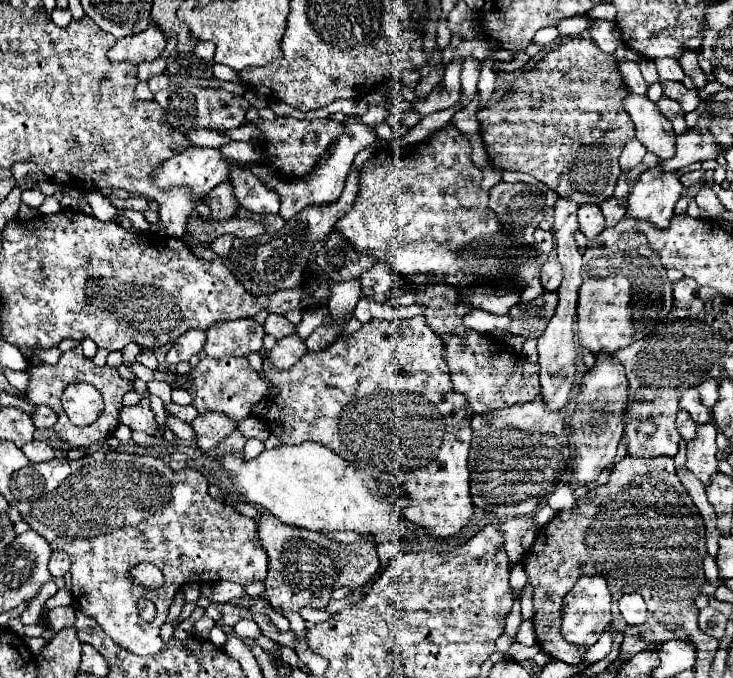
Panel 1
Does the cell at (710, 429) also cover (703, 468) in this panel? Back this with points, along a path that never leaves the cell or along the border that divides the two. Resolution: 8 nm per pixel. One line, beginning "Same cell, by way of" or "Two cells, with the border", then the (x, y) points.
Same cell, by way of (704, 449), (696, 460)

